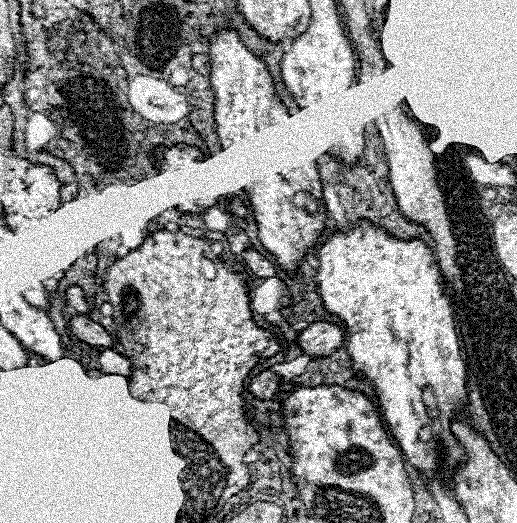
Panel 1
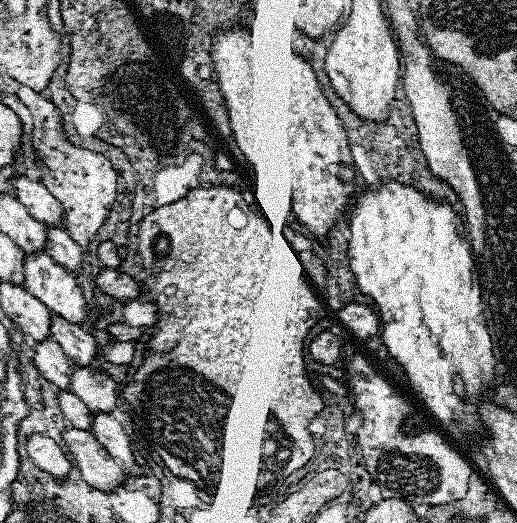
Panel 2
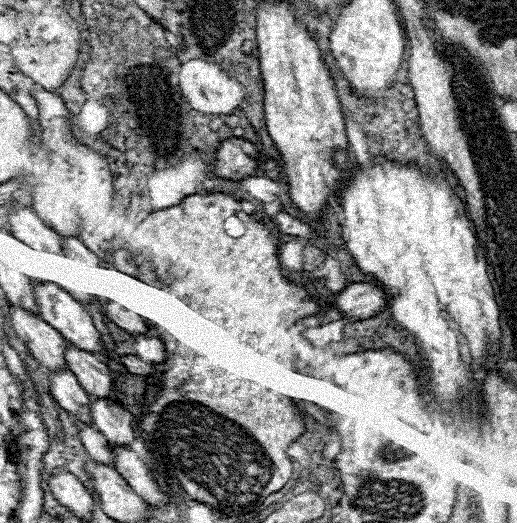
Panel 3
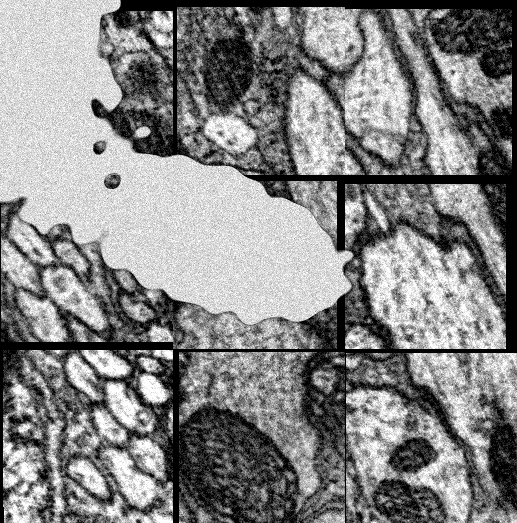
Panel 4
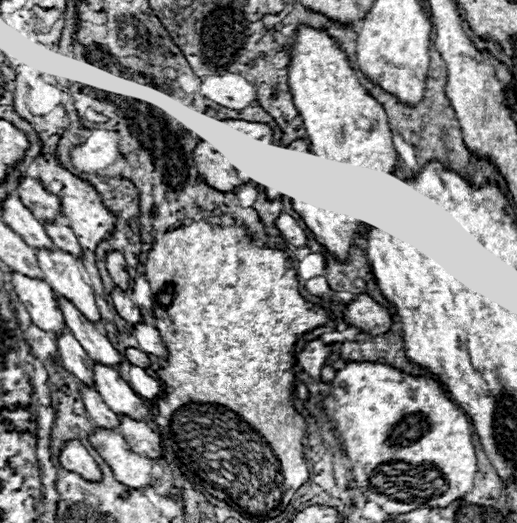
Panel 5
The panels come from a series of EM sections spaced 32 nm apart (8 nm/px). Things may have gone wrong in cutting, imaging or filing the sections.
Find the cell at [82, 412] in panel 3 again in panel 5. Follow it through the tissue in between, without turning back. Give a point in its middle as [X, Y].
[73, 356]

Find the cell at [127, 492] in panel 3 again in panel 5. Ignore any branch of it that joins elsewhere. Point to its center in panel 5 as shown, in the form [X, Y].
[136, 472]

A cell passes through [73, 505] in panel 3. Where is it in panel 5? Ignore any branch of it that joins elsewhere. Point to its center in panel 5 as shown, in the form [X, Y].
[74, 458]

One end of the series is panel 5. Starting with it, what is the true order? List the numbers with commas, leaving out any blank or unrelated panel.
5, 4, 1, 2, 3

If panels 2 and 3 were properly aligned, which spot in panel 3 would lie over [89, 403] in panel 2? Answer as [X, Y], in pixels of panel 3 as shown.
[106, 433]

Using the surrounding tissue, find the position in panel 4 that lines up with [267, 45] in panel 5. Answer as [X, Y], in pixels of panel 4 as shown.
[266, 90]

